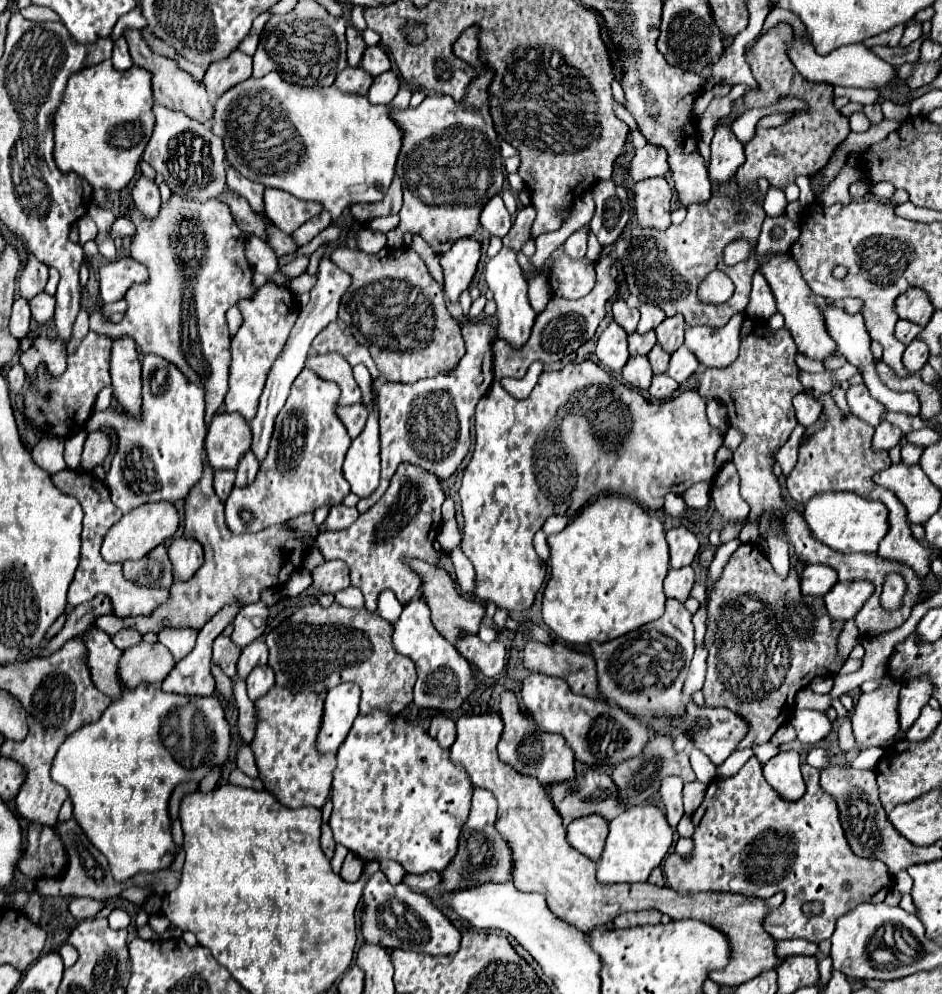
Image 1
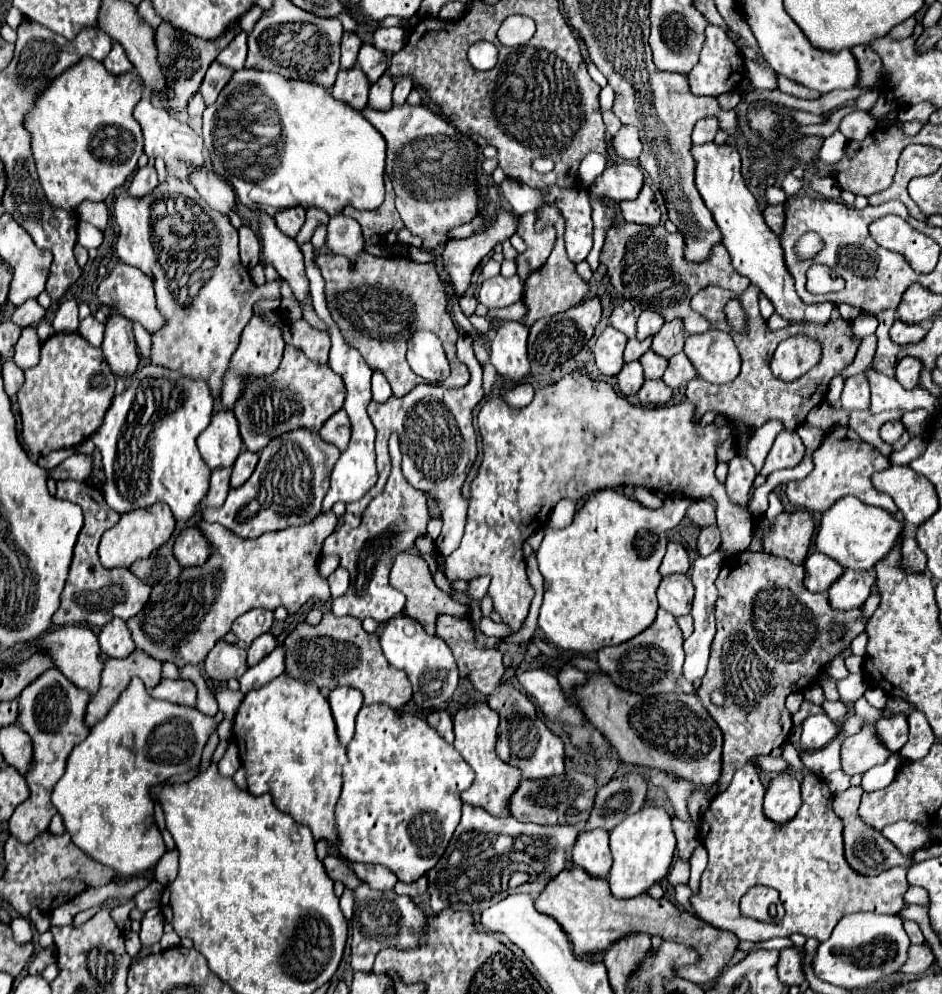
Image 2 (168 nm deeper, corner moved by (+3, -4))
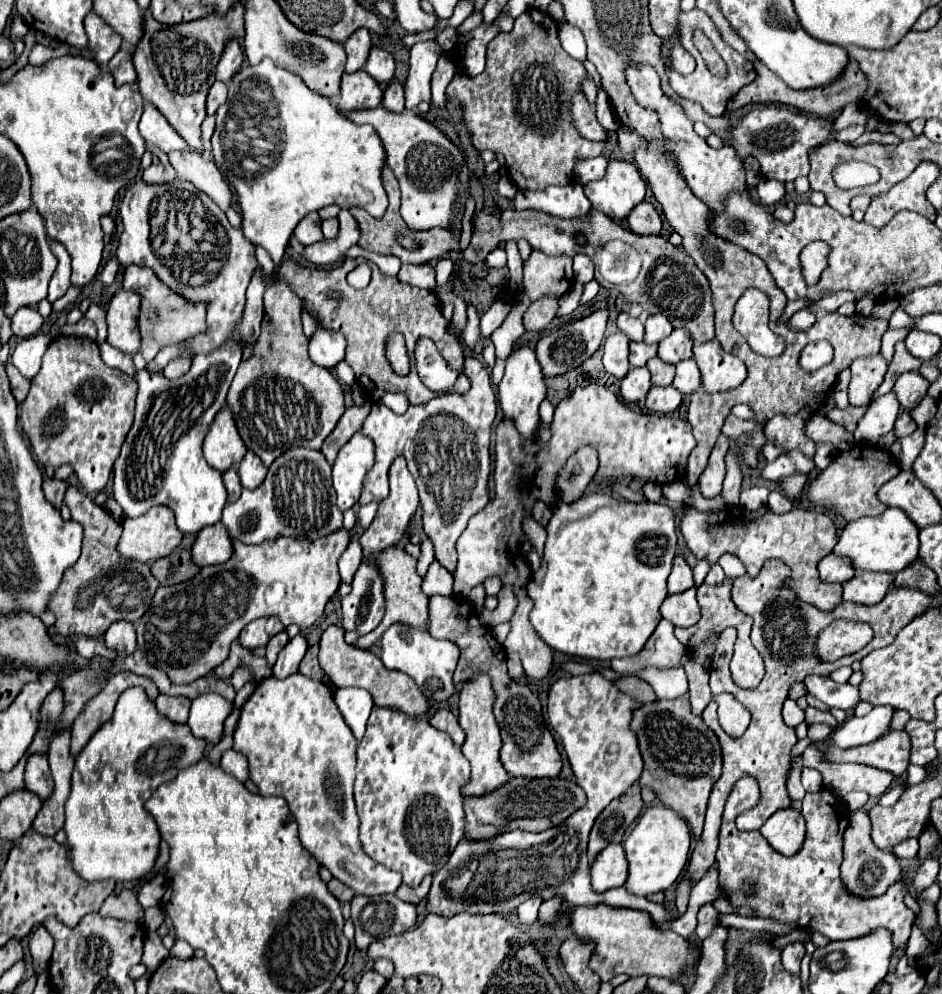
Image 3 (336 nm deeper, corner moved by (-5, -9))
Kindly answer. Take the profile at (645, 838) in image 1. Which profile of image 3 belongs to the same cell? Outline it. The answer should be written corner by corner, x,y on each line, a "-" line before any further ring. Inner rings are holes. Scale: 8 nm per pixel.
664,806
648,808
636,822
630,836
624,840
624,852
628,861
626,888
636,896
646,896
670,888
682,874
690,850
690,828
686,820

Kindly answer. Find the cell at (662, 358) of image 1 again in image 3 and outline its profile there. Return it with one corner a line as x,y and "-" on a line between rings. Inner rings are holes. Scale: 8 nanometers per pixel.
652,358
646,368
652,374
652,386
670,386
674,380
674,366
664,364
660,358

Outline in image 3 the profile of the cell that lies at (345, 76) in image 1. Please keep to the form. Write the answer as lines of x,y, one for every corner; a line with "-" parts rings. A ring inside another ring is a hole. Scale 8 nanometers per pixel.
364,70
344,74
342,76
342,92
338,108
342,112
362,110
362,108
378,108
382,102
382,86
372,80

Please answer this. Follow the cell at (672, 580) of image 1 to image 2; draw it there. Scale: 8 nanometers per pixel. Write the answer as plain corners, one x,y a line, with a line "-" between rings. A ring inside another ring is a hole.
684,573
664,577
658,587
660,607
670,611
674,617
690,613
692,597
694,597
694,585
692,585
690,577

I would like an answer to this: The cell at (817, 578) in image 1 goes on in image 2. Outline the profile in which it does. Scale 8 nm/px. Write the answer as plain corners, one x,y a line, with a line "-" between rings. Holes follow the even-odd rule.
818,551
806,559
804,569
806,569
804,587
812,593
826,593
830,589
830,585
834,581
838,581
840,575
844,573
844,569
838,561
832,561
830,557
826,557

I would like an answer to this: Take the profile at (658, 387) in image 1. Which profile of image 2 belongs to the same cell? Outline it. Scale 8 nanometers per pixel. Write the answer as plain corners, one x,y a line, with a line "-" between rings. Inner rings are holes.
644,381
638,391
638,399
642,405
664,405
672,397
672,389
664,381

